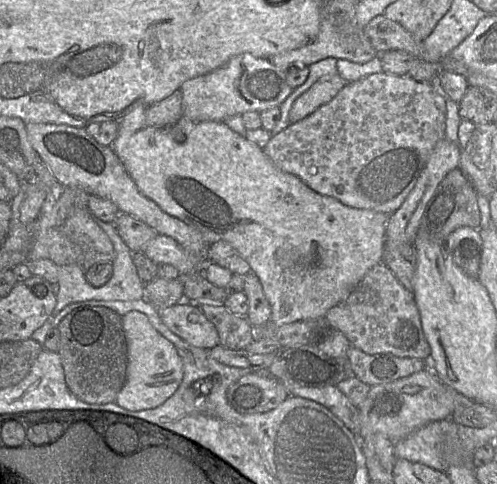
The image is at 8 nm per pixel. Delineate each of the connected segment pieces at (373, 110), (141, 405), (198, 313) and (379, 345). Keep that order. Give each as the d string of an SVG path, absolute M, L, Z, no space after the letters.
M382 71L347 83L328 103L320 106L304 119L289 124L283 131L272 136L270 141L263 148L263 152L277 168L283 172L297 176L309 188L321 195L336 198L341 203L353 208L368 209L391 215L405 201L406 197L413 189L434 147L440 139L445 137L445 125L446 97L438 89L436 83L420 82L411 77L391 75Z
M139 311L122 316L127 341L126 381L116 403L131 411L153 409L163 404L179 388L183 379L183 363L174 345L161 335L149 318Z
M181 301L159 311L159 316L170 331L194 347L212 349L219 345L216 327L195 303Z
M382 262L365 274L344 301L330 308L324 320L329 328L342 332L352 346L367 354L392 354L429 360L431 348L423 333L413 293Z

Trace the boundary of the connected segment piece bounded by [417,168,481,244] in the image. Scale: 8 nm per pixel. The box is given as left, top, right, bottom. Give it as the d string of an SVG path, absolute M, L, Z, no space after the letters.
M459 168L448 172L439 183L431 200L427 204L418 227L417 234L445 244L450 233L460 227L479 229L480 211L477 204L477 192Z

